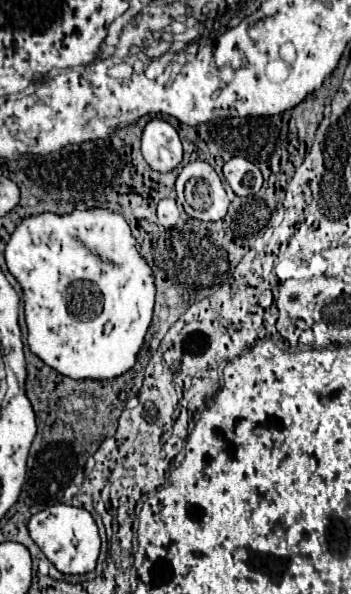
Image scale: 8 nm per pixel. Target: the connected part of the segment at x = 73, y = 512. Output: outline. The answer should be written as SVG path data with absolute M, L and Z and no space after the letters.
M52 505L44 511L36 513L28 521L28 531L34 543L42 549L42 553L54 563L54 567L64 575L84 575L96 569L96 561L100 555L100 535L94 517L82 509L72 505Z

